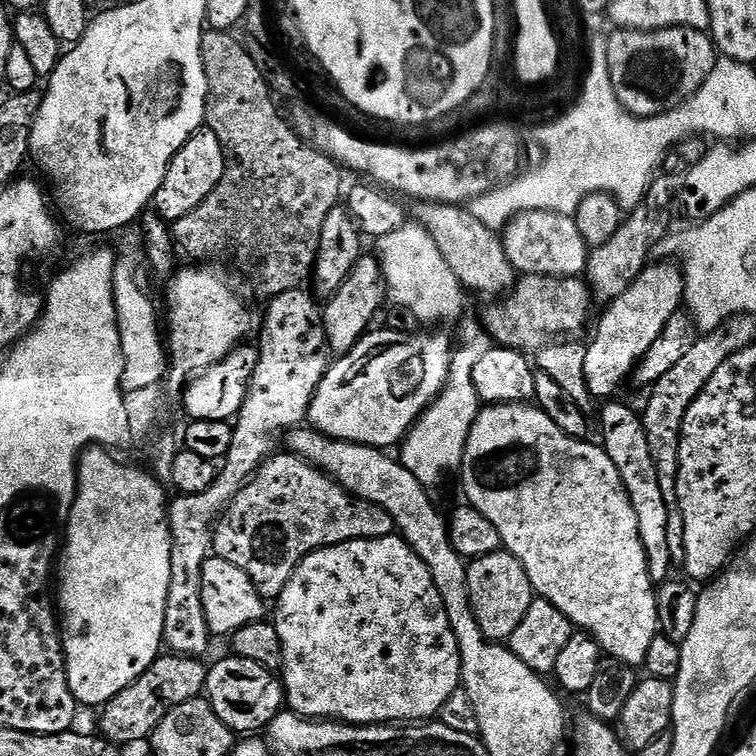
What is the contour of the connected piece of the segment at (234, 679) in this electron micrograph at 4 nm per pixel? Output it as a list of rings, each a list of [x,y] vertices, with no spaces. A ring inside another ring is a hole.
[[[229,655],[208,670],[206,699],[214,714],[236,734],[260,734],[285,707],[284,685],[258,662]],[[244,732],[244,733],[240,733]]]

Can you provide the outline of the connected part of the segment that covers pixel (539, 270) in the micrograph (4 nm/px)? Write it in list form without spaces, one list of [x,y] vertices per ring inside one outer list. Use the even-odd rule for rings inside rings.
[[[523,212],[502,230],[506,258],[517,273],[526,276],[579,277],[587,269],[589,247],[578,234],[575,219],[557,212]]]

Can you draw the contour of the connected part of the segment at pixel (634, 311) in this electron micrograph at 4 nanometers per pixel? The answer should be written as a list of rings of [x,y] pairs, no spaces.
[[[652,262],[644,269],[644,273],[632,283],[630,290],[626,290],[626,294],[622,294],[613,304],[603,309],[604,317],[601,318],[600,325],[597,326],[596,333],[592,336],[592,341],[587,341],[586,344],[586,386],[591,390],[593,397],[615,397],[612,395],[623,386],[627,376],[629,379],[635,373],[636,365],[640,363],[646,350],[650,350],[650,346],[658,342],[662,330],[670,322],[672,315],[681,311],[683,302],[684,274],[681,265],[676,262],[673,264]]]

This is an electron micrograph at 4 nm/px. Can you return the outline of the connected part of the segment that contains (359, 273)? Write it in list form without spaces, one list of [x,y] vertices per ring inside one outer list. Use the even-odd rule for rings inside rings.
[[[362,254],[358,262],[350,270],[346,282],[323,305],[324,333],[328,339],[328,351],[333,357],[344,356],[354,347],[364,333],[373,327],[372,319],[376,311],[386,304],[386,289],[384,287],[384,271],[375,255]]]

